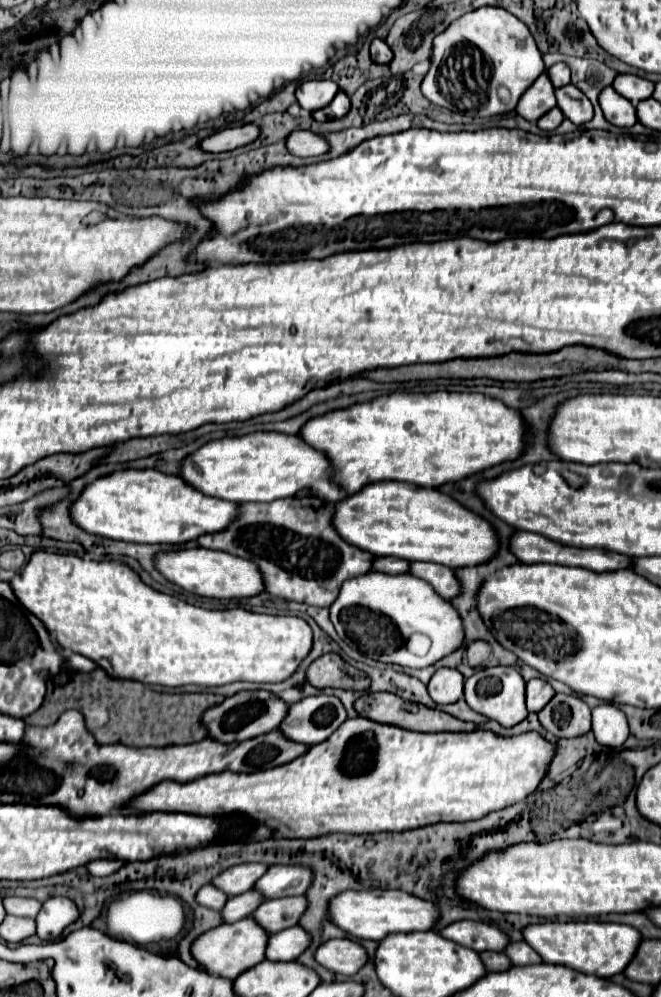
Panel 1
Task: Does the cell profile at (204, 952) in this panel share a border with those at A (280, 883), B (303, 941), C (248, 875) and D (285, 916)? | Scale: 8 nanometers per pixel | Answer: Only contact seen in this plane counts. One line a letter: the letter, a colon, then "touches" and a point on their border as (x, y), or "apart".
A: apart
B: touches (265, 947)
C: apart
D: touches (259, 925)

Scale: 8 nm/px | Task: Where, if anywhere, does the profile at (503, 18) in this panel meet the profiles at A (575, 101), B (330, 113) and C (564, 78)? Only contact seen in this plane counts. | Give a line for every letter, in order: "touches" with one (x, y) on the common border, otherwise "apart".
A: touches (555, 97)
B: apart
C: touches (550, 79)

